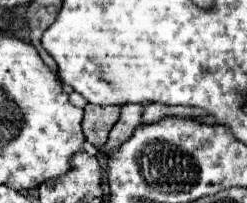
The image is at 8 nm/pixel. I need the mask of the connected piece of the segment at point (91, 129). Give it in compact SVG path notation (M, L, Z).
M88 104L84 108L84 120L82 120L82 130L86 140L96 148L100 148L106 142L110 128L118 120L120 120L120 106Z

